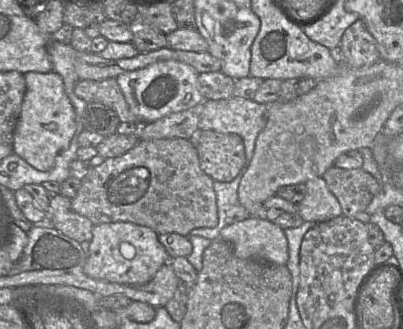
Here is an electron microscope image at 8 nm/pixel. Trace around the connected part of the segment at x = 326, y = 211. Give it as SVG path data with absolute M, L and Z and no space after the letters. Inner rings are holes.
M322 177L305 182L306 194L298 203L298 214L304 221L322 222L342 215L342 208Z

